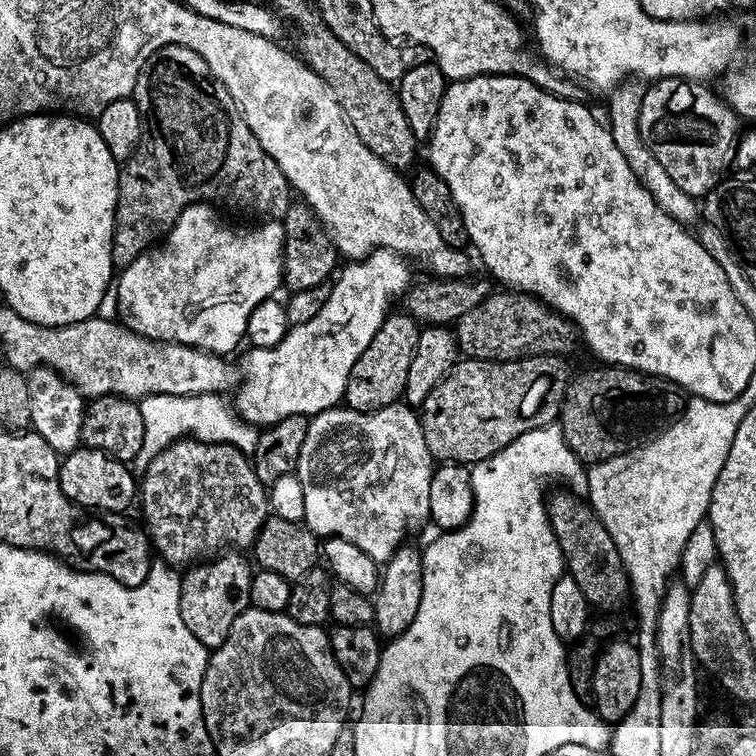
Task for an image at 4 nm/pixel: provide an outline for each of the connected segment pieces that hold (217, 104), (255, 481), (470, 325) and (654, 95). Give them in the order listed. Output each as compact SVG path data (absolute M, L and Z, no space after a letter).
M164 44L153 52L138 74L134 99L144 117L144 132L134 154L120 168L116 221L112 231L112 263L117 269L130 266L134 258L163 241L182 210L192 204L211 202L240 216L257 216L255 219L260 222L283 221L286 210L294 203L293 197L288 197L290 185L286 174L282 174L278 162L262 150L228 91L213 78L210 66L206 66L194 50Z
M191 438L176 440L163 448L143 471L144 480L142 476L138 484L138 508L140 504L144 511L143 527L165 565L195 565L227 549L227 544L233 544L231 547L236 550L251 549L261 526L270 515L268 488L258 474L254 474L251 459L229 444L207 444Z
M496 291L455 322L456 346L465 357L482 360L516 360L536 355L567 357L576 344L578 348L576 325L561 312L525 292Z
M665 78L649 83L638 114L644 145L662 162L666 174L674 178L678 190L703 198L725 179L738 143L738 117L727 100L716 96L704 82Z

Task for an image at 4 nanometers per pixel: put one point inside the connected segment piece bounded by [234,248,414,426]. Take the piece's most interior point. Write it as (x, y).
(308, 372)

